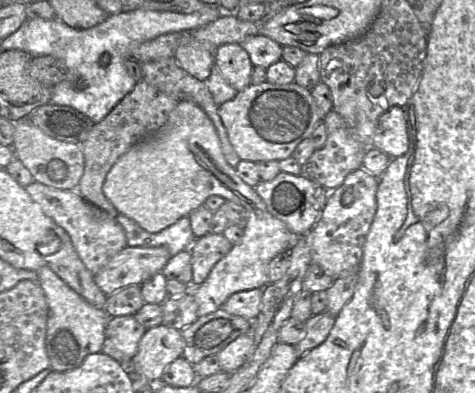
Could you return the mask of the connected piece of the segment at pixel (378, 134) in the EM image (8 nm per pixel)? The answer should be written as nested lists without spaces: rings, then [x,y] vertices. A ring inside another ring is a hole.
[[[394,106],[384,112],[377,121],[373,147],[398,158],[408,151],[408,120],[404,107]]]

